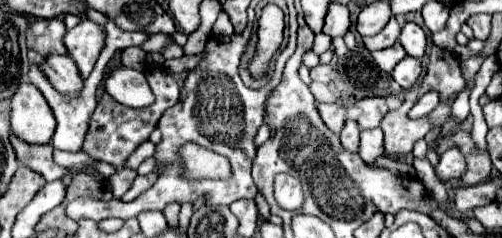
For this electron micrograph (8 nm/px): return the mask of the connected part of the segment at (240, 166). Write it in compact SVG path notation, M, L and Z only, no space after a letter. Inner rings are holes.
M245 31L243 35L231 35L231 37L211 37L205 47L205 57L197 69L189 73L185 79L185 85L181 89L181 101L167 109L163 117L159 119L159 129L163 133L163 141L157 145L155 159L157 165L161 163L175 163L175 167L165 167L165 171L159 175L157 183L139 195L131 203L123 203L121 199L111 199L111 201L97 201L91 197L81 197L75 199L75 203L69 203L67 215L75 221L79 219L93 219L93 221L103 221L107 217L119 217L119 219L131 219L137 217L141 211L151 211L151 209L163 209L167 203L195 203L203 195L209 196L207 205L229 205L237 199L255 199L257 187L251 177L251 163L255 159L255 145L253 137L257 129L263 125L263 109L265 109L265 99L273 91L273 87L281 81L283 73L283 61L287 57L277 57L277 67L269 79L269 83L261 89L249 89L243 85L239 77L239 61L243 57L243 45L249 43L251 31ZM173 127L173 135L165 135L165 129ZM183 143L199 143L205 149L211 149L223 157L229 159L231 165L231 179L217 179L217 181L185 181L183 171L179 167L181 157L179 149Z

